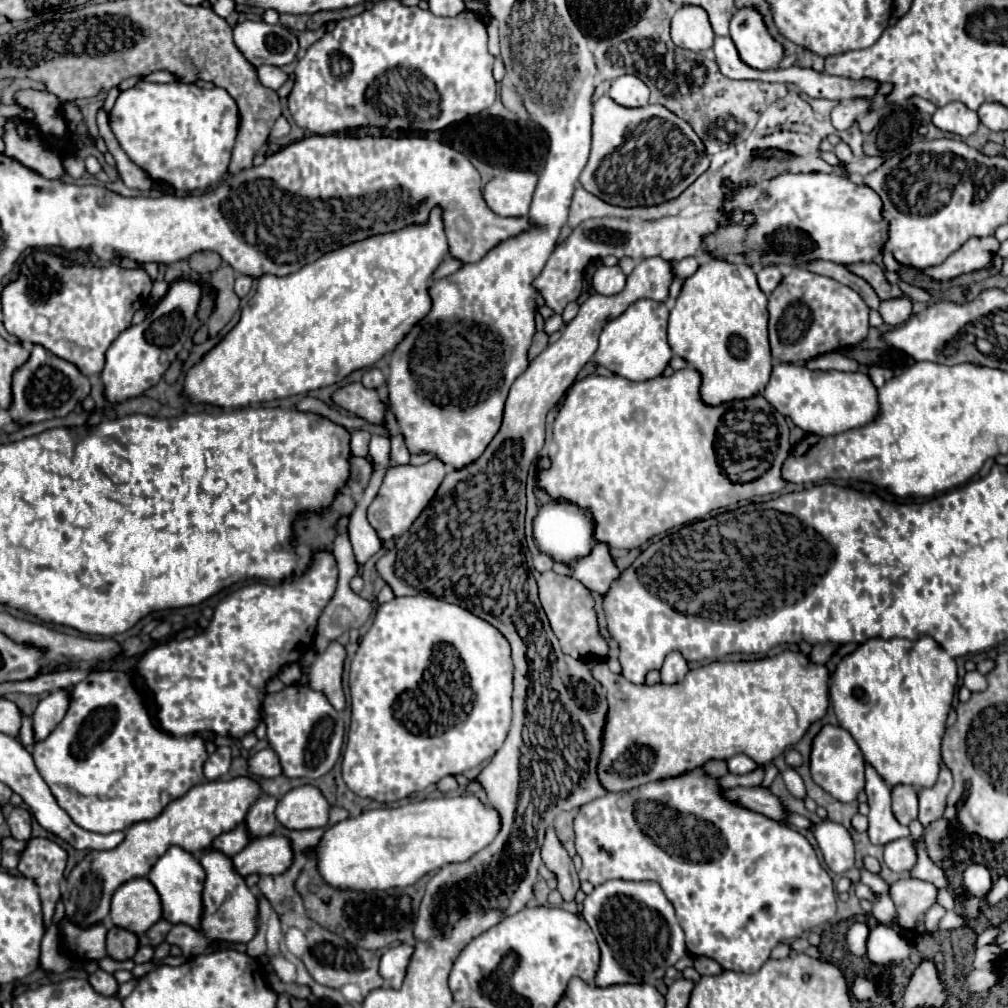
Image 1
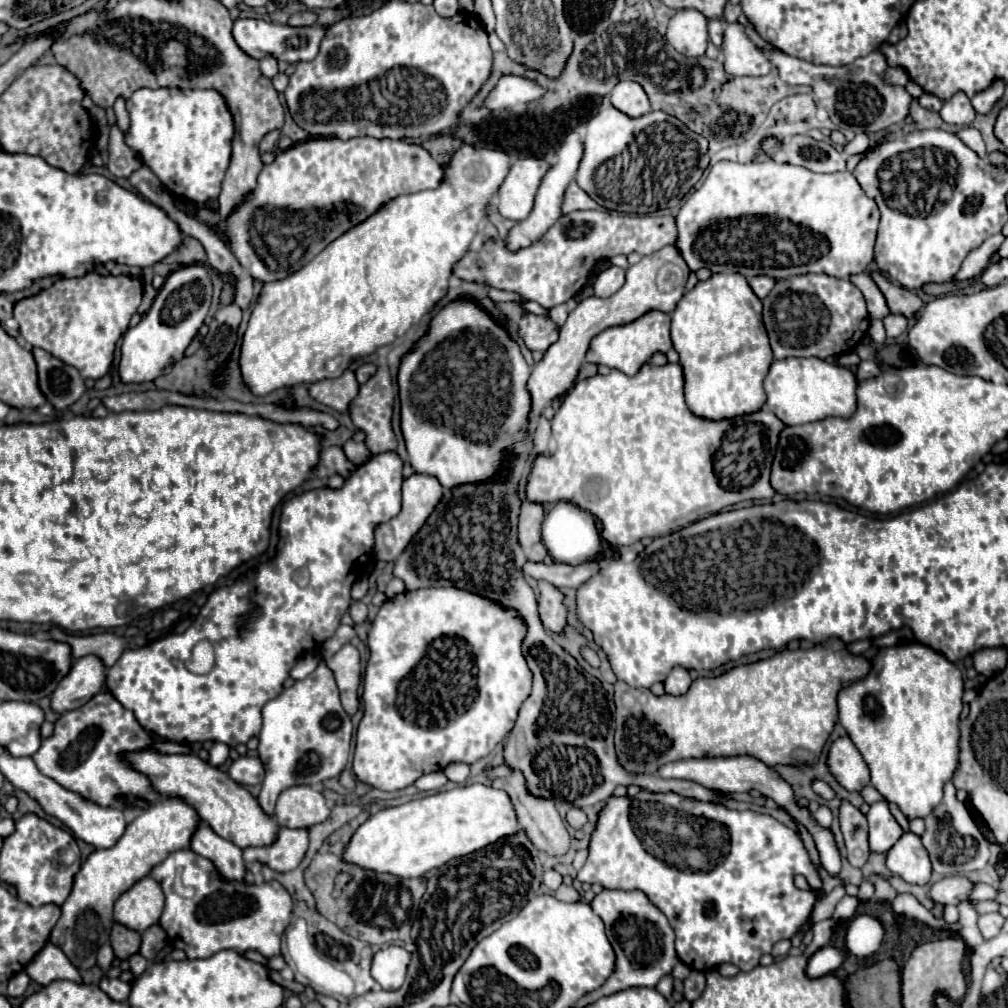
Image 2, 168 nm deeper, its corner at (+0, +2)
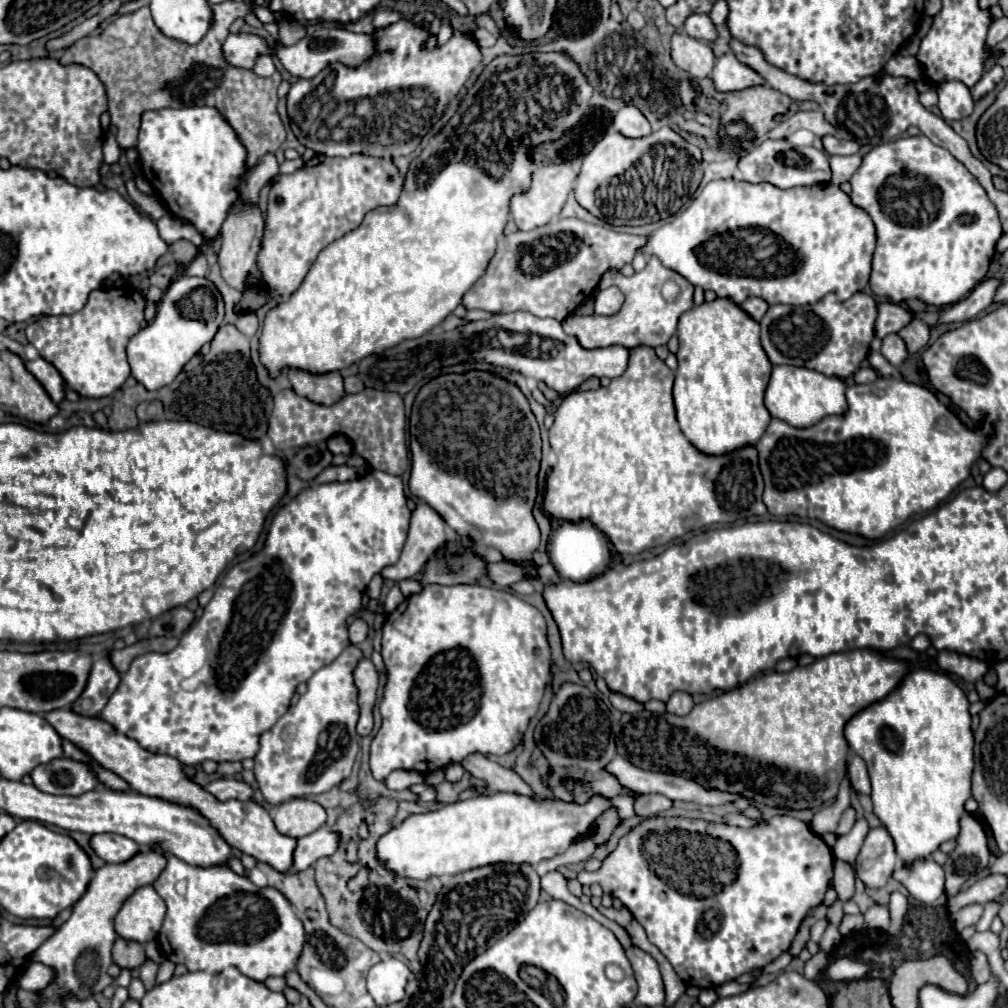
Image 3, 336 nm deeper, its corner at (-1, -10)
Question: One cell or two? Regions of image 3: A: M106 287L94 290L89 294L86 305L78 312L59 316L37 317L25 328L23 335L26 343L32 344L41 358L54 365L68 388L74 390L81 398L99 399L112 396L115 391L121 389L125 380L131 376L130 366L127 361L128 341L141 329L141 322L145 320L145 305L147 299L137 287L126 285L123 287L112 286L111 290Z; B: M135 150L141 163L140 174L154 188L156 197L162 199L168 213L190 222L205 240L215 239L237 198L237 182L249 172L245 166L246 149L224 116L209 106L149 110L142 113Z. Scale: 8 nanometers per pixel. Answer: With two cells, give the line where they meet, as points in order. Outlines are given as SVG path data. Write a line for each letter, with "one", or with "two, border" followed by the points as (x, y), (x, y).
A: one
B: one

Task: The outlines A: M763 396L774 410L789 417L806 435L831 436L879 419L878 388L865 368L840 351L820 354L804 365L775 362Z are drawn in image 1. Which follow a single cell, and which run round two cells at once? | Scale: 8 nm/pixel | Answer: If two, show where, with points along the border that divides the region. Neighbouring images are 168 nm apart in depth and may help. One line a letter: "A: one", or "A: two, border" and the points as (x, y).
A: two, border (804, 364), (809, 369), (823, 370), (854, 371), (861, 368)

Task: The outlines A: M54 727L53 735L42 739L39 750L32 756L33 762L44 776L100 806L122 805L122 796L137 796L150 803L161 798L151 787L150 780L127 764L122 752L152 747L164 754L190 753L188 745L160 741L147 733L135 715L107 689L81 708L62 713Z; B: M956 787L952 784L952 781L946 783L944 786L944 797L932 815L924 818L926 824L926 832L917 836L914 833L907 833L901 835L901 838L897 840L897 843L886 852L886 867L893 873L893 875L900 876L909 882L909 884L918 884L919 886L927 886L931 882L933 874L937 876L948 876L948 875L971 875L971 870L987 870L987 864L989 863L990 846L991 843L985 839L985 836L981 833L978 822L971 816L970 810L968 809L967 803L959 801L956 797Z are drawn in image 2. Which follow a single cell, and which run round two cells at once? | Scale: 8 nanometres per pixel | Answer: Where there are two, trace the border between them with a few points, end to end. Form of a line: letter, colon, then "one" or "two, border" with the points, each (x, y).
A: one
B: two, border (920, 836), (922, 846), (929, 854), (931, 867), (935, 873)

